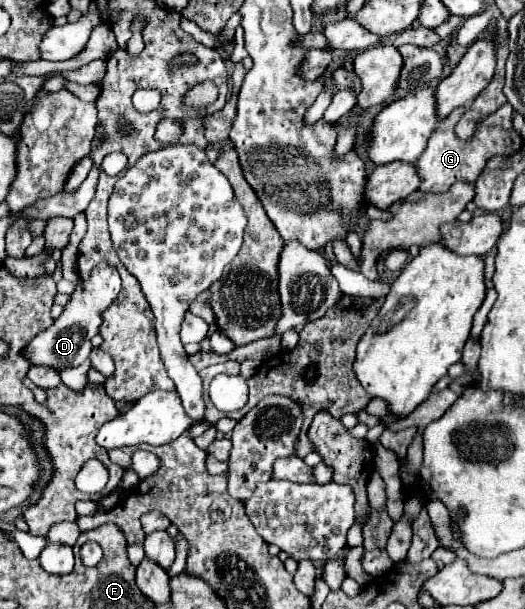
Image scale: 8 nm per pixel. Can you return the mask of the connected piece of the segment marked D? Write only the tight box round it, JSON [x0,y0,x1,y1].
[23,263,121,369]

